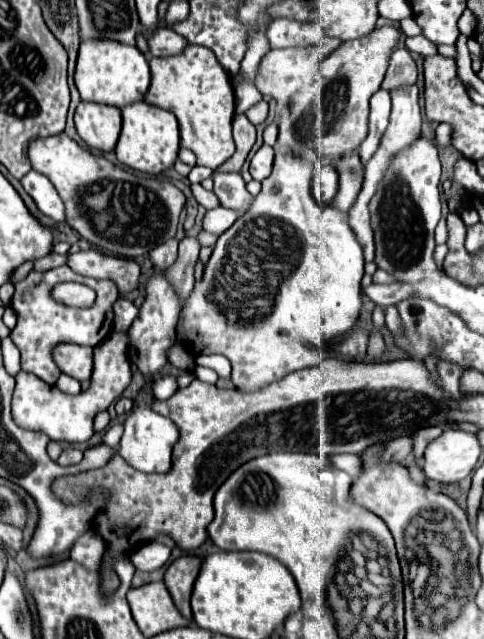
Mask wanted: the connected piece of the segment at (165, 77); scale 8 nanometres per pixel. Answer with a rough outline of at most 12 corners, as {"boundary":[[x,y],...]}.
{"boundary":[[211,49],[149,61],[145,101],[217,169],[235,151],[235,95]]}

